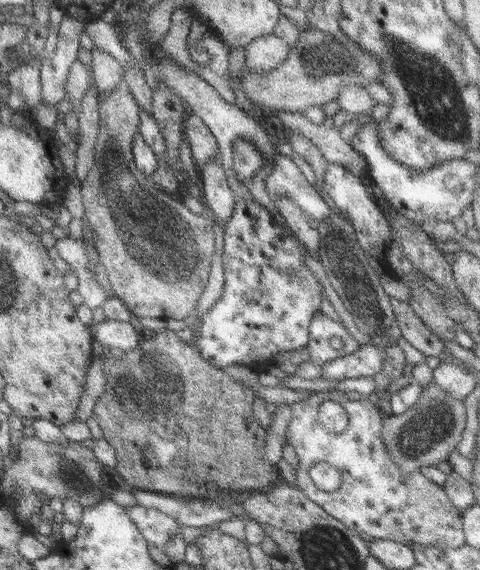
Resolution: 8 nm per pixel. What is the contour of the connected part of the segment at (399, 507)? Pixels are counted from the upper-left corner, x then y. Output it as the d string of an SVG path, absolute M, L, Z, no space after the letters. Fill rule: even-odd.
M339 391L311 392L302 401L290 404L290 418L286 428L284 440L293 448L297 458L295 468L295 482L299 484L299 491L310 502L319 506L325 514L338 520L347 528L361 532L372 539L391 540L404 544L418 544L421 547L435 547L439 550L457 549L464 545L462 520L460 512L449 503L443 488L433 484L419 471L411 475L401 475L397 465L387 457L385 447L381 443L382 415L371 397L361 397L356 401L347 399L345 393ZM325 400L331 400L342 406L347 414L346 428L337 434L326 431L318 423L317 409ZM314 463L327 464L339 472L340 484L333 492L319 491L310 481L306 480L307 470Z

